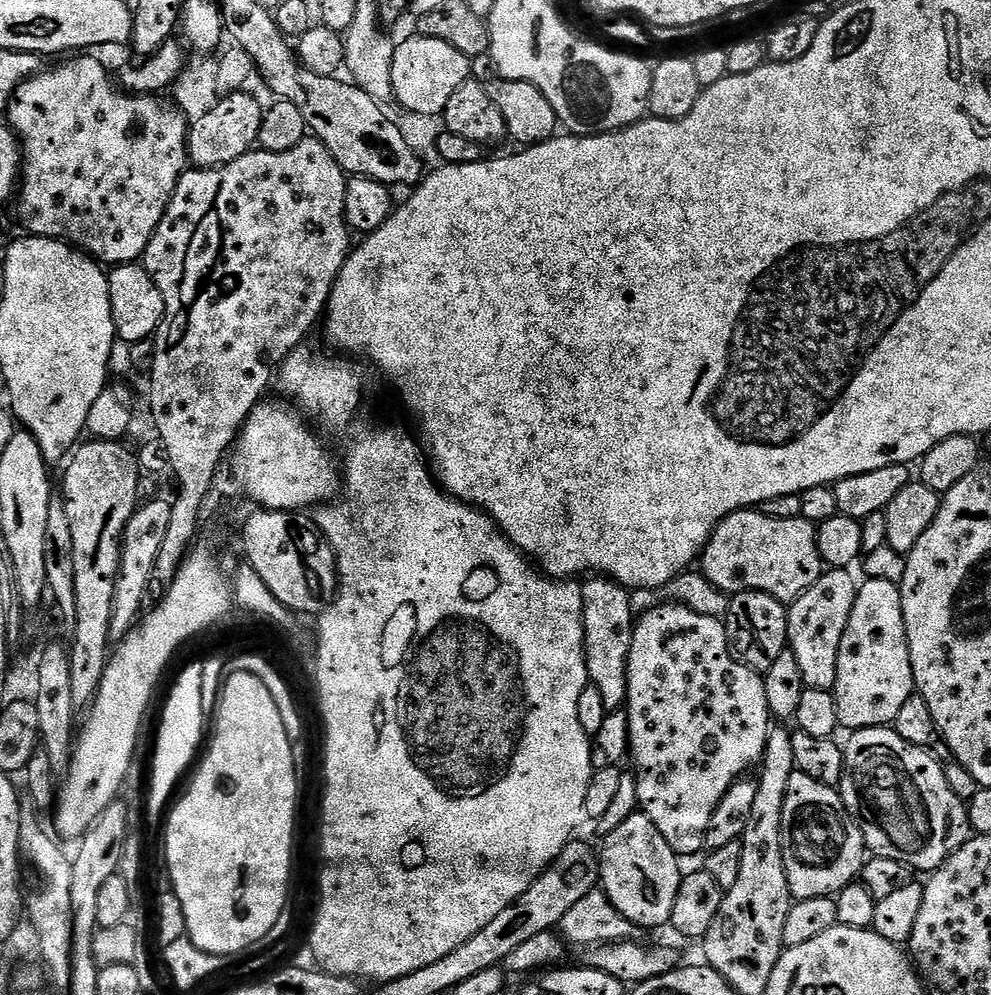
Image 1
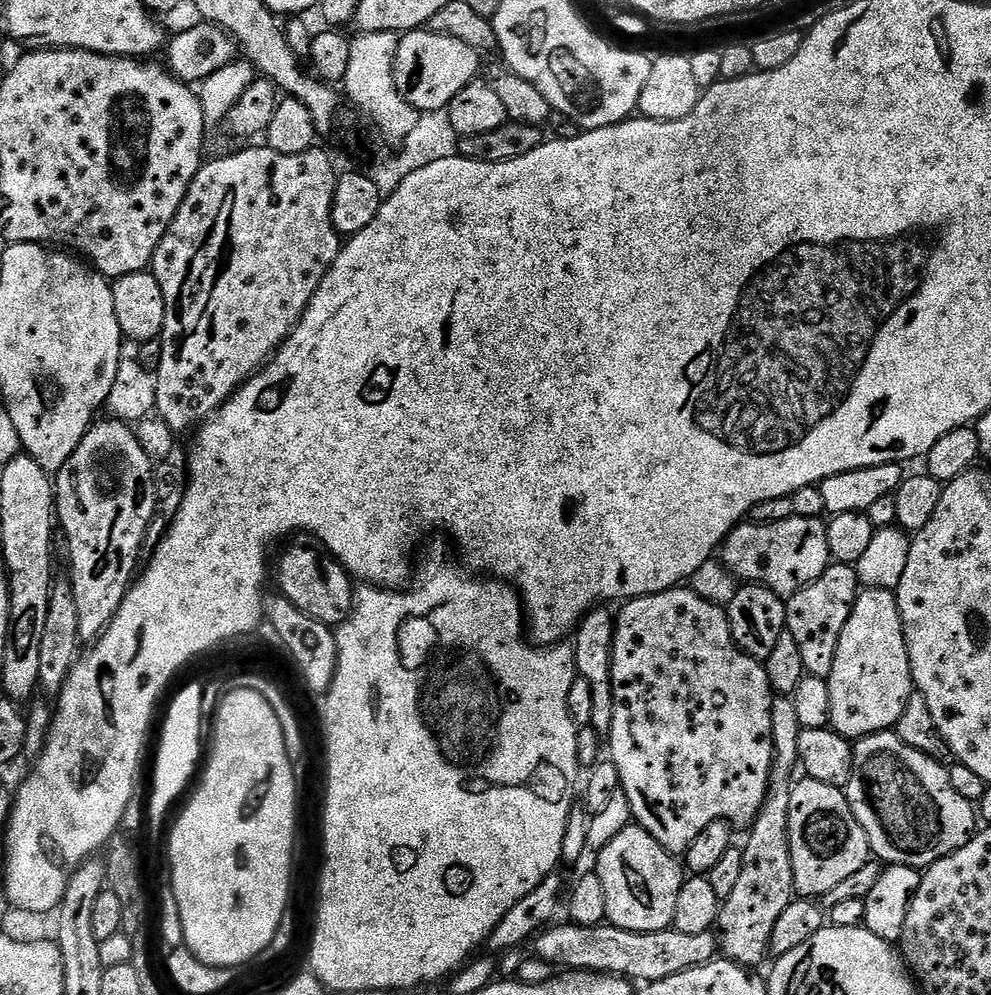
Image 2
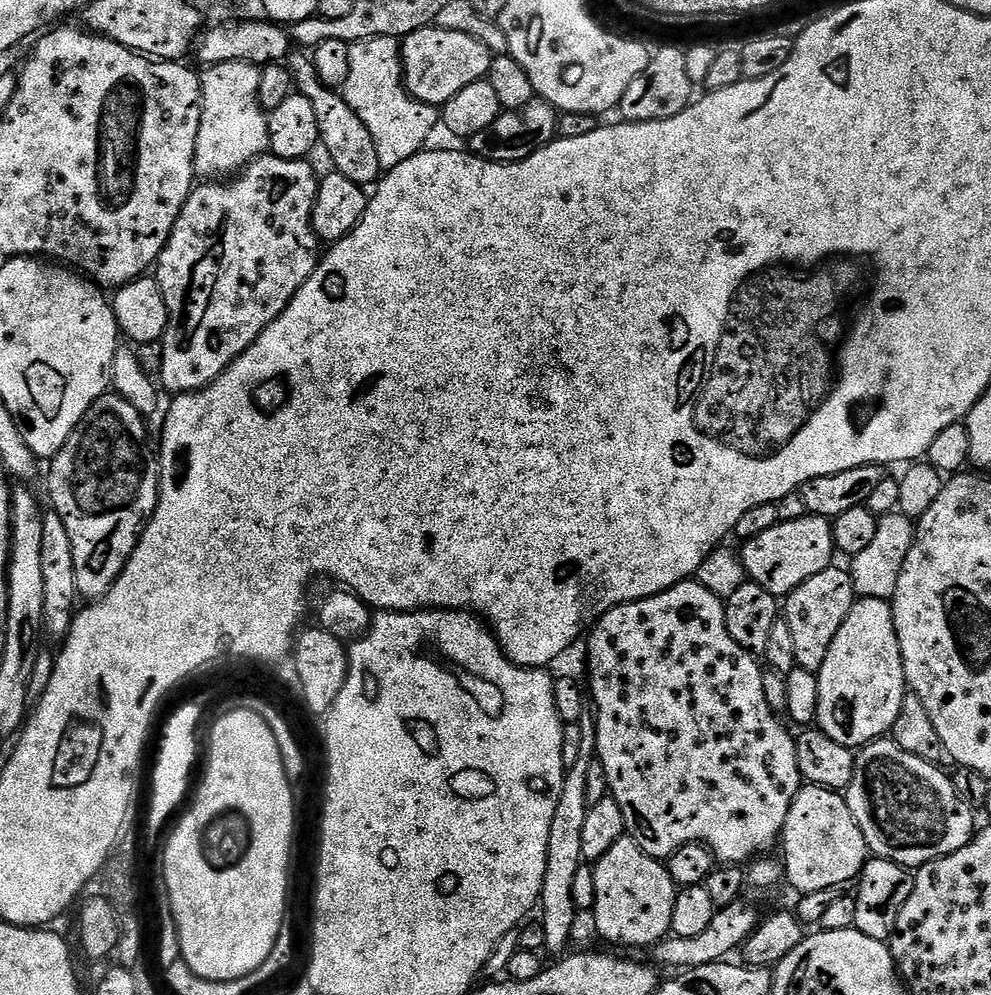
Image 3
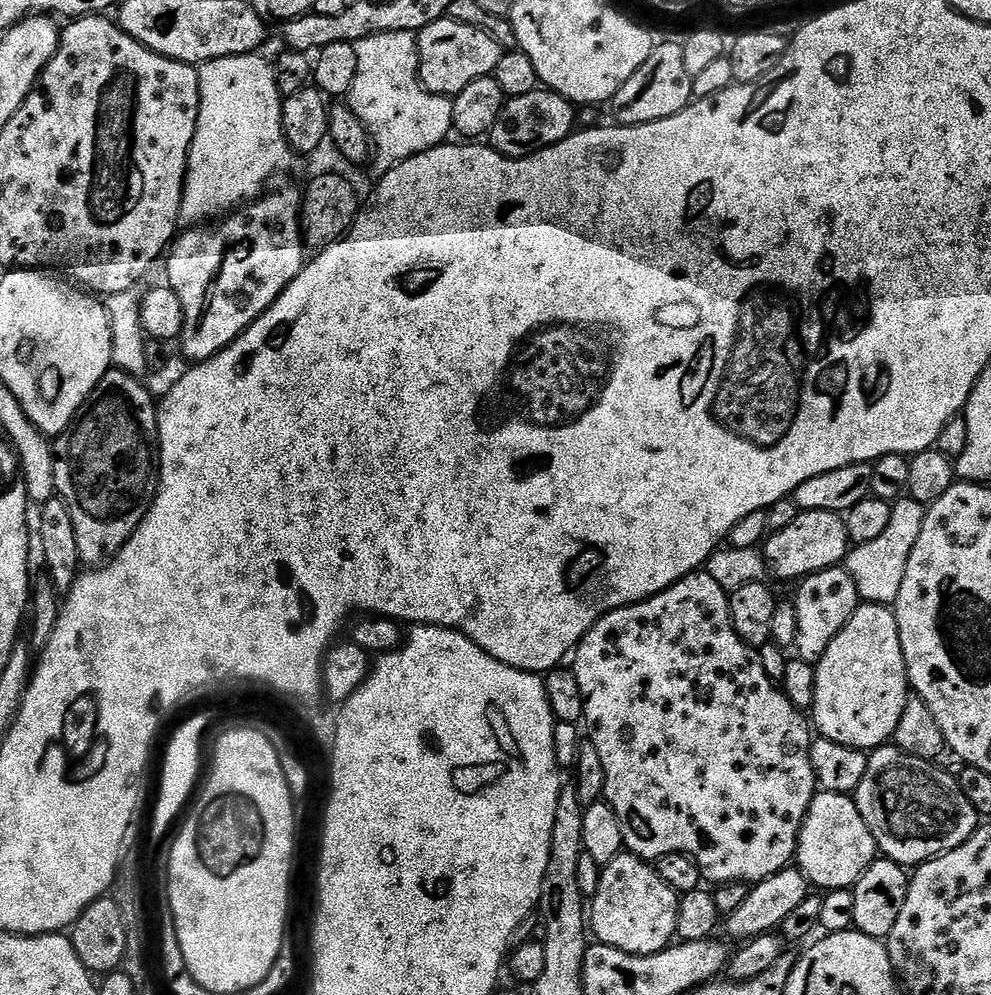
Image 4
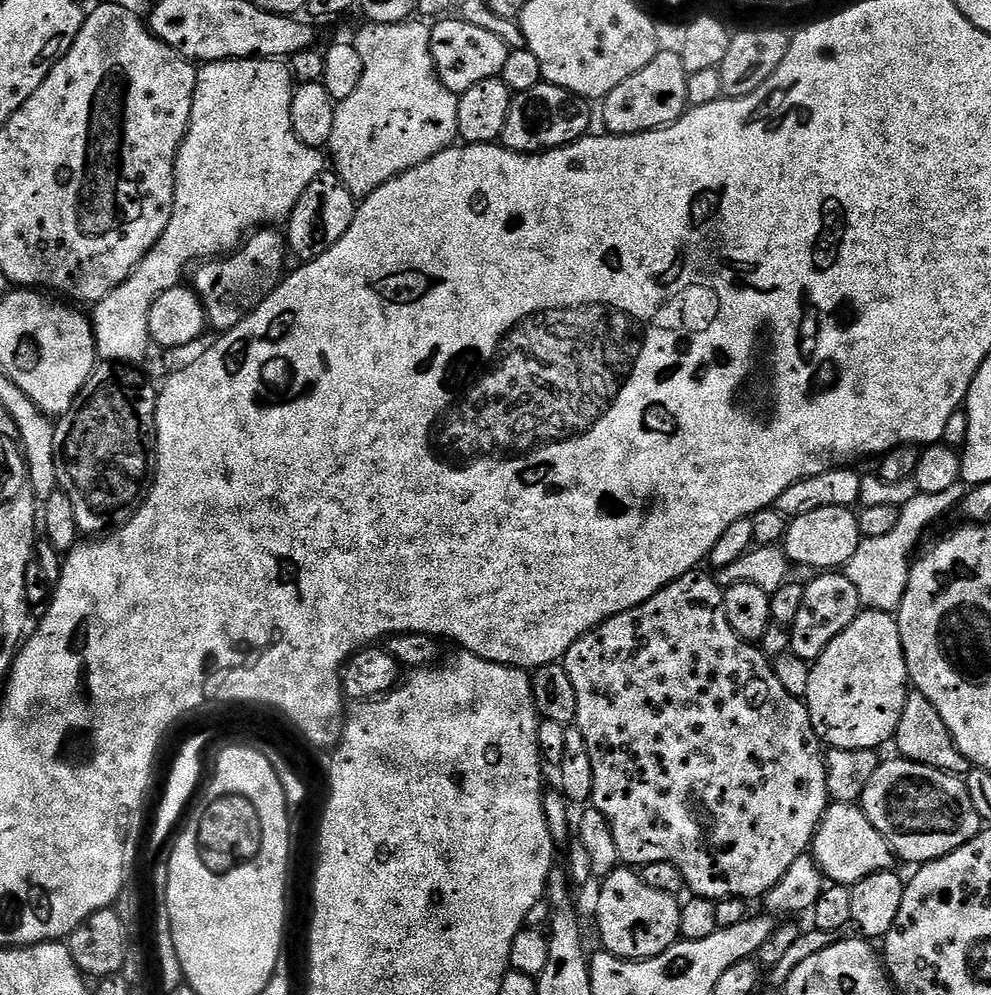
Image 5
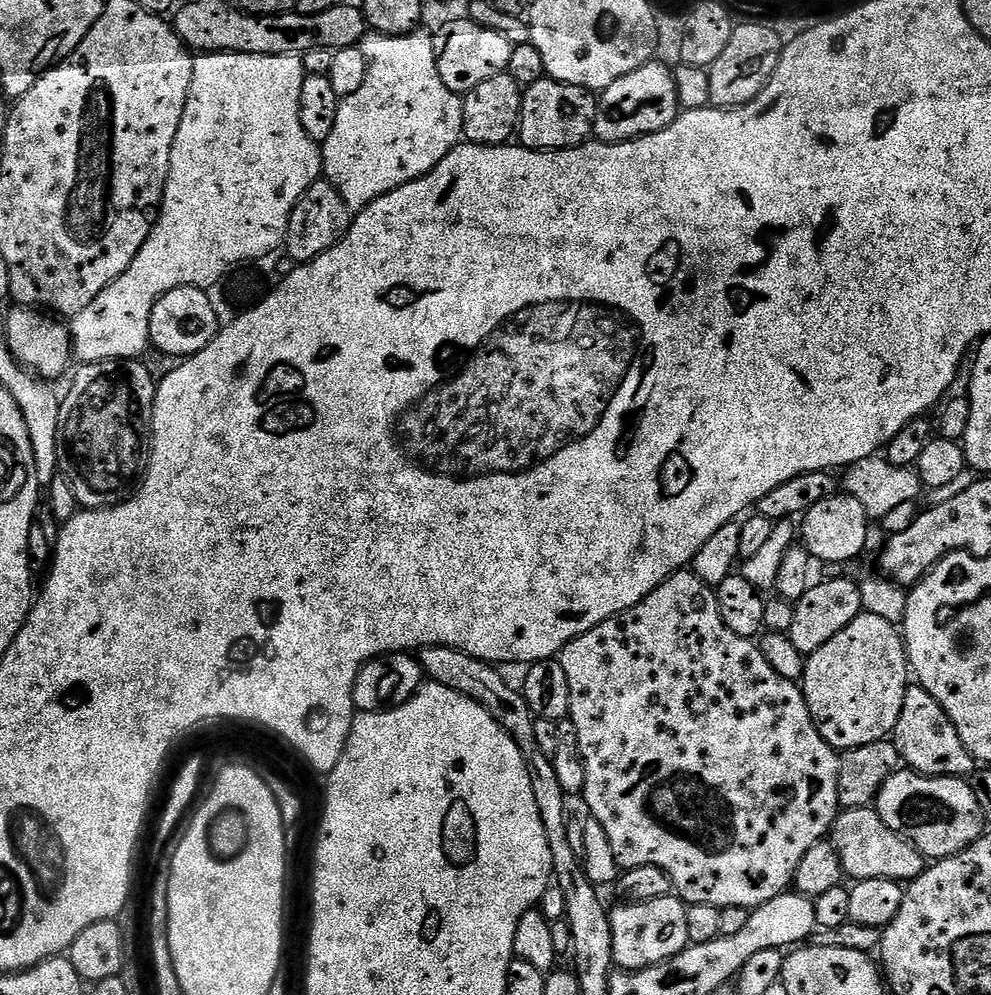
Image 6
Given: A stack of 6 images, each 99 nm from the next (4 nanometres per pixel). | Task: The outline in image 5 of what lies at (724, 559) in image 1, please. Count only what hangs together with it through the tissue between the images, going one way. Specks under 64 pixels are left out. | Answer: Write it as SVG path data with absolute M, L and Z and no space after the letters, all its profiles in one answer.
M822 506L822 510L791 517L782 547L793 565L816 568L812 570L840 570L854 558L854 550L858 550L861 539L860 518L852 508Z

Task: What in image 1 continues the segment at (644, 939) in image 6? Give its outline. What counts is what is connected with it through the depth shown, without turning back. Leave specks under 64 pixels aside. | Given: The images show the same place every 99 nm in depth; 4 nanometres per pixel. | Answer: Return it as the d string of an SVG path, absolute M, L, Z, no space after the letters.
M637 810L633 816L626 818L626 822L622 822L622 826L618 826L618 830L603 837L602 843L604 849L601 847L598 852L600 884L618 914L625 916L640 930L667 925L672 918L674 898L678 898L682 860L670 842L658 834L658 826Z

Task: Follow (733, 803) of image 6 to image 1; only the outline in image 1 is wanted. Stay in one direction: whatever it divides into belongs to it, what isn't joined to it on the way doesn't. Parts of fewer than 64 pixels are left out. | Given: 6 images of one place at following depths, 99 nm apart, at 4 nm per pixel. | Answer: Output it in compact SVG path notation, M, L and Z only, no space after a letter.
M660 602L648 612L639 613L636 620L636 629L632 632L630 642L630 658L628 659L628 750L631 763L636 763L634 775L638 786L639 811L644 813L654 826L658 826L658 834L670 842L670 846L676 851L677 856L687 858L696 851L704 848L704 831L710 822L710 814L722 802L722 794L730 790L730 786L736 780L741 779L745 774L757 767L764 759L766 742L770 731L770 717L766 706L766 686L764 677L753 668L748 668L740 663L728 648L728 635L724 629L724 620L718 616L703 616L694 610L687 608L684 604L673 602Z

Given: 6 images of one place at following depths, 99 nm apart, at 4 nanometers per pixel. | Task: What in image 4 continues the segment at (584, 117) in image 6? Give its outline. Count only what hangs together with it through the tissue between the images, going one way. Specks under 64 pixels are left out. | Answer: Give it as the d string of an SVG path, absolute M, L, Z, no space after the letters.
M540 86L530 94L511 97L505 103L502 114L498 114L498 122L494 122L486 140L498 154L507 156L509 160L521 160L562 142L577 131L576 112L577 105L572 101Z

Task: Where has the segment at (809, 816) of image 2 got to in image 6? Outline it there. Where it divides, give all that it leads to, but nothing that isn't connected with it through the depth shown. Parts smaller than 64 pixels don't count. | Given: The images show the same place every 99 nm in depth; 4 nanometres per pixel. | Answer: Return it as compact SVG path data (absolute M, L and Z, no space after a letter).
M872 806L843 809L832 825L830 839L836 845L838 858L842 858L845 877L853 881L886 878L911 882L918 879L926 867L926 857L912 843L890 830Z

